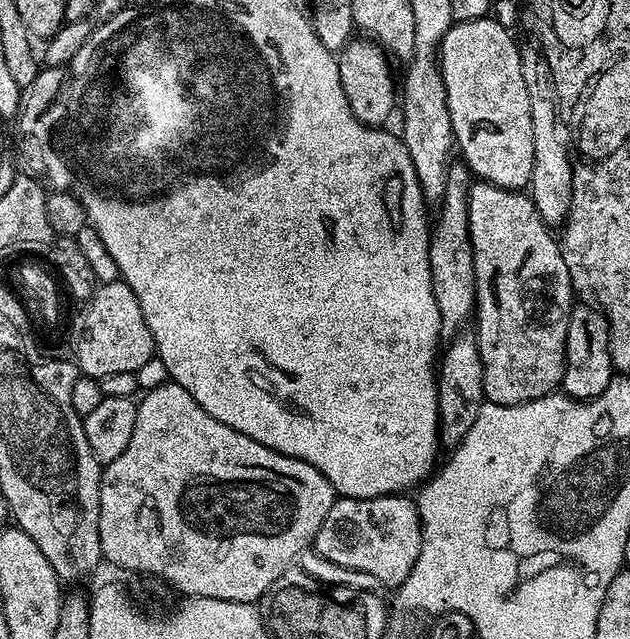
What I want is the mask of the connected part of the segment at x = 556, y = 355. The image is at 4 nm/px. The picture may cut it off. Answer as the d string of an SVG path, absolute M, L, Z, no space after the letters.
M476 181L471 187L471 195L467 197L469 210L469 236L473 248L473 264L475 265L475 300L477 303L477 317L473 322L473 333L479 342L481 364L483 365L483 396L493 404L525 404L529 400L544 398L546 394L554 394L560 389L563 380L565 348L567 347L567 321L571 315L573 305L573 287L569 268L563 259L562 245L553 235L552 227L546 226L533 204L530 193L518 190L506 190L495 186L491 182Z

